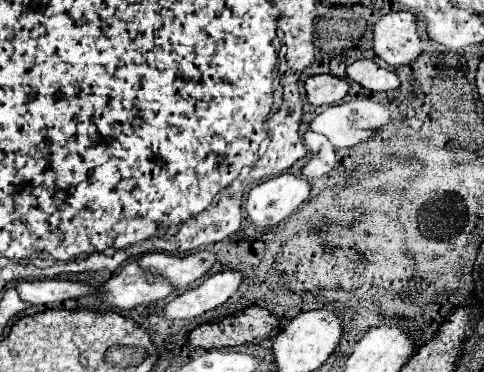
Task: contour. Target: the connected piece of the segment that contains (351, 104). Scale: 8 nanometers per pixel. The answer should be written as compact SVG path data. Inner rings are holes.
M352 99L340 105L326 107L312 123L310 129L326 135L334 147L354 147L366 139L370 139L376 131L384 129L390 123L390 111L382 103L374 103L370 99Z

